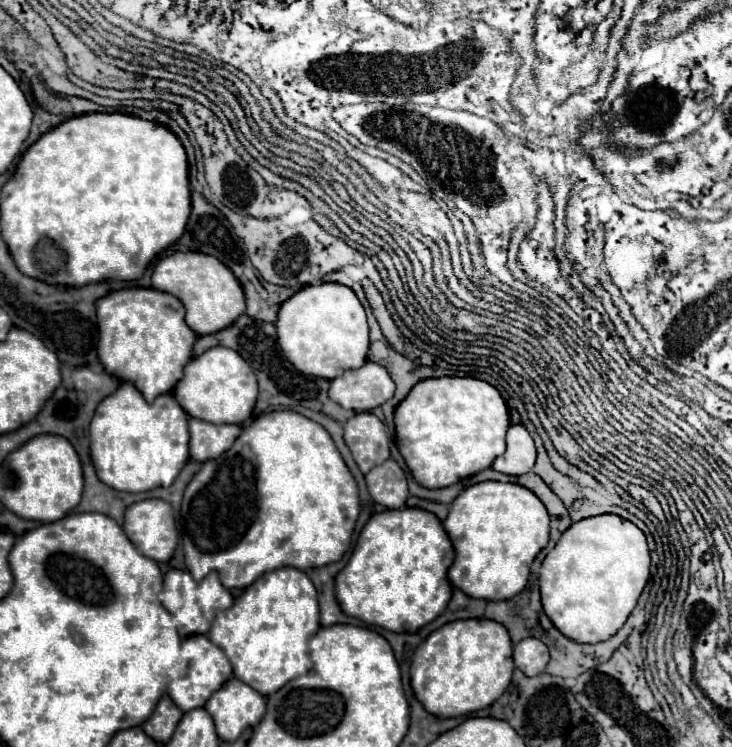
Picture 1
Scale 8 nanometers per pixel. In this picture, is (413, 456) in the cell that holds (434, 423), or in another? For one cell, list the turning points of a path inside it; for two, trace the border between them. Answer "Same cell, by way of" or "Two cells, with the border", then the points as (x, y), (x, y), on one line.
Same cell, by way of (431, 443)

